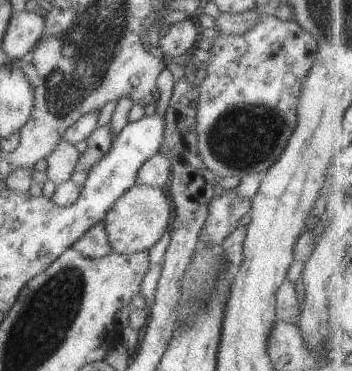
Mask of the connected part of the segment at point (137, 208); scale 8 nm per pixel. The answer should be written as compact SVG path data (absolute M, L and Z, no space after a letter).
M134 184L122 196L116 198L116 202L112 204L102 220L112 252L116 252L116 254L147 252L160 240L160 236L168 230L168 220L170 220L168 205L170 201L165 195L162 188L154 188L154 186L146 186L146 184Z

